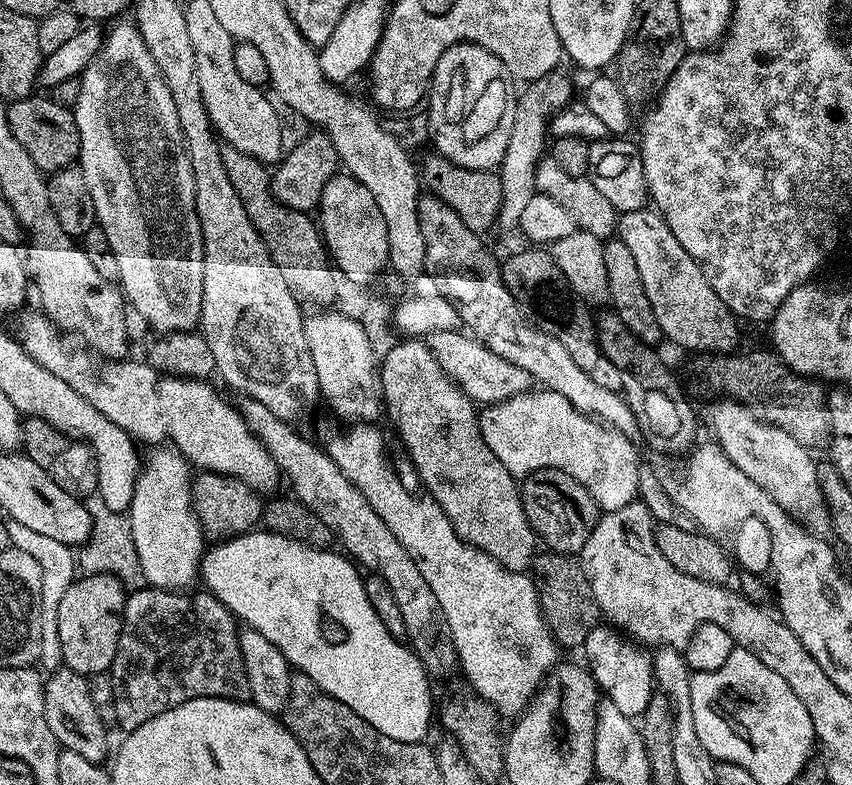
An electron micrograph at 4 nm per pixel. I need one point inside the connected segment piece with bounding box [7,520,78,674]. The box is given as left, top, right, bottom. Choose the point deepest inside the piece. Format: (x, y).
(59, 568)

